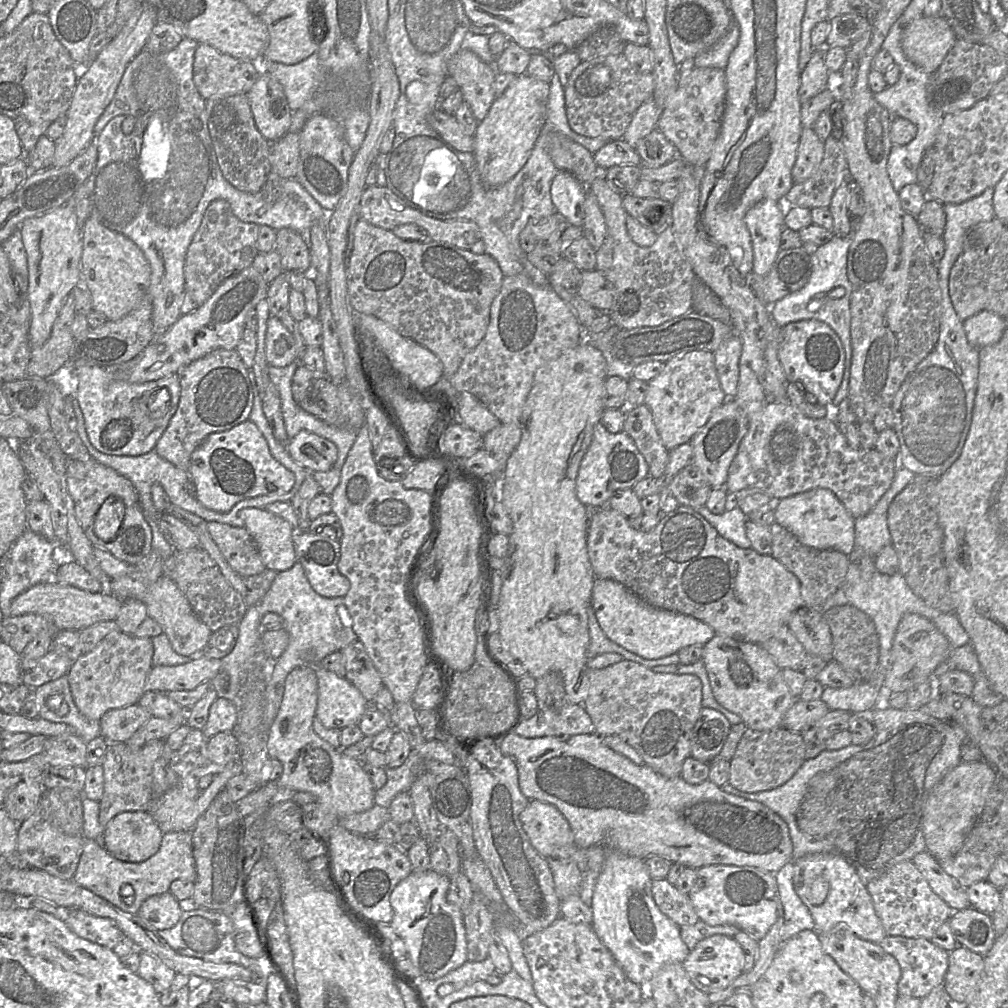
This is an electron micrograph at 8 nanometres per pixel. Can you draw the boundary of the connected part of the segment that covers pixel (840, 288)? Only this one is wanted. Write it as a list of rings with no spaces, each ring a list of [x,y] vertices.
[[[833,236],[828,243],[810,253],[812,272],[807,284],[800,290],[786,295],[770,307],[772,320],[780,327],[800,320],[819,320],[826,323],[839,337],[844,349],[844,372],[837,392],[830,404],[836,408],[847,397],[851,367],[852,347],[850,337],[850,295],[852,286],[847,276],[848,251],[852,243],[850,236]]]

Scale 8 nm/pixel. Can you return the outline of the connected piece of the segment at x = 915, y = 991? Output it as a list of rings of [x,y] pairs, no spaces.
[[[886,936],[879,945],[892,955],[901,968],[898,995],[923,999],[934,988],[943,985],[949,965],[949,953],[926,938]]]

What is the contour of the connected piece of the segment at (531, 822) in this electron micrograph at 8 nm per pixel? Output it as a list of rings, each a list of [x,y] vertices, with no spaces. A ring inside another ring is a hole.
[[[529,800],[520,820],[532,846],[544,858],[570,858],[579,849],[568,821],[552,804]]]

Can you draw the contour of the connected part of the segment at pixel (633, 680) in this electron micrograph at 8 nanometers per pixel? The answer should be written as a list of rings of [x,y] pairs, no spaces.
[[[622,661],[602,669],[587,669],[589,693],[583,704],[600,736],[615,735],[634,748],[644,764],[667,778],[680,776],[684,760],[690,756],[693,728],[702,709],[702,684],[692,674],[656,673],[636,662]]]

